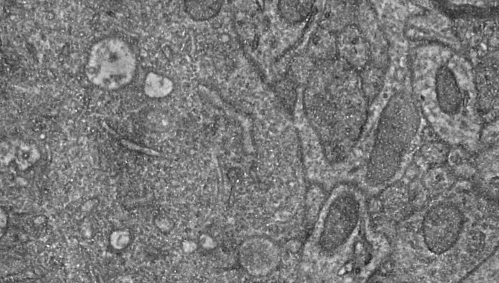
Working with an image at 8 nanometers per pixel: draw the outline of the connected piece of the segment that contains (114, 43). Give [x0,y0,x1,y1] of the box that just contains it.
[85,36,137,90]

